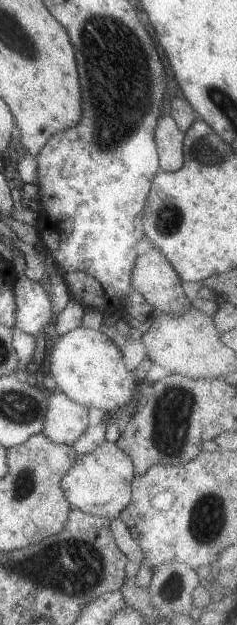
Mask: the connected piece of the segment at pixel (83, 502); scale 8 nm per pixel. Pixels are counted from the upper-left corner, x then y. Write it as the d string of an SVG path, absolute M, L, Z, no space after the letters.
M105 441L94 451L77 454L75 462L61 479L61 488L72 508L87 514L115 520L131 500L134 464L115 443Z

